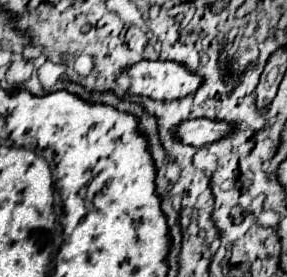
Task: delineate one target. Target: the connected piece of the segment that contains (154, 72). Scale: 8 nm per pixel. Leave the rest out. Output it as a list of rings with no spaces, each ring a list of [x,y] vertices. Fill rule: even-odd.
[[[143,60],[129,68],[133,76],[131,94],[149,96],[153,100],[179,100],[203,86],[203,78],[187,66],[165,60]]]

